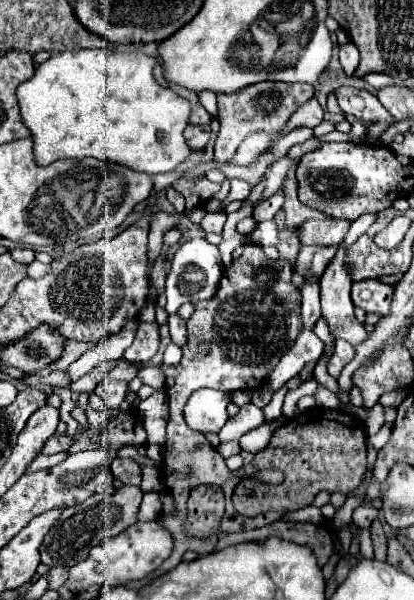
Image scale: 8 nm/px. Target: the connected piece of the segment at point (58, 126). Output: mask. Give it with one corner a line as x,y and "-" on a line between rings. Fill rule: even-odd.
99,48
61,52
39,64
35,76
17,88
21,116
35,142
37,164
47,166
59,158
81,160
85,156
93,156
99,160
107,158
109,162
117,162
147,174
169,172
179,166
191,154
191,148
183,138
191,118
191,104
171,88
157,84
153,70
155,58
147,54

